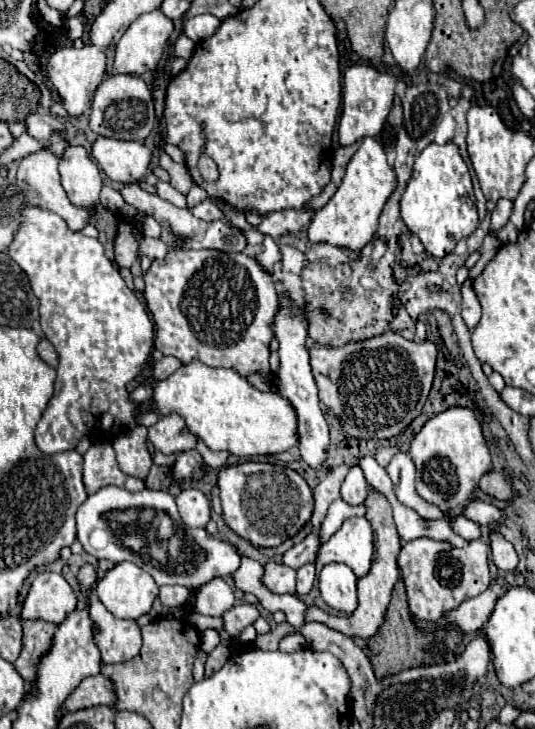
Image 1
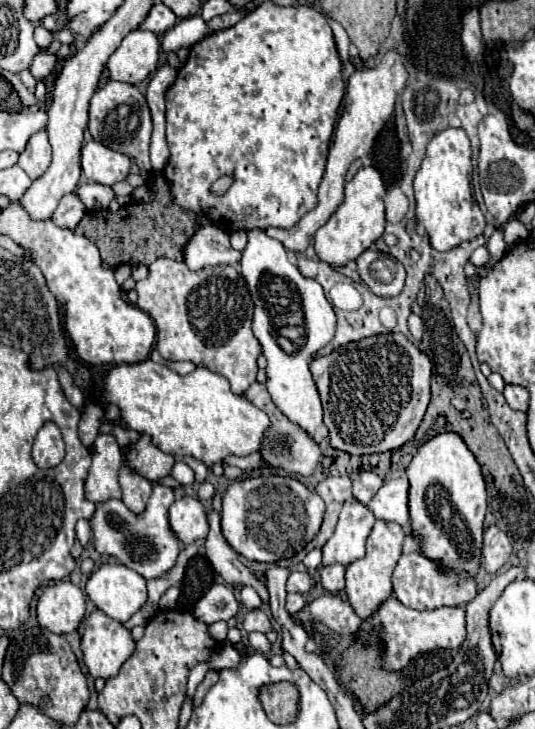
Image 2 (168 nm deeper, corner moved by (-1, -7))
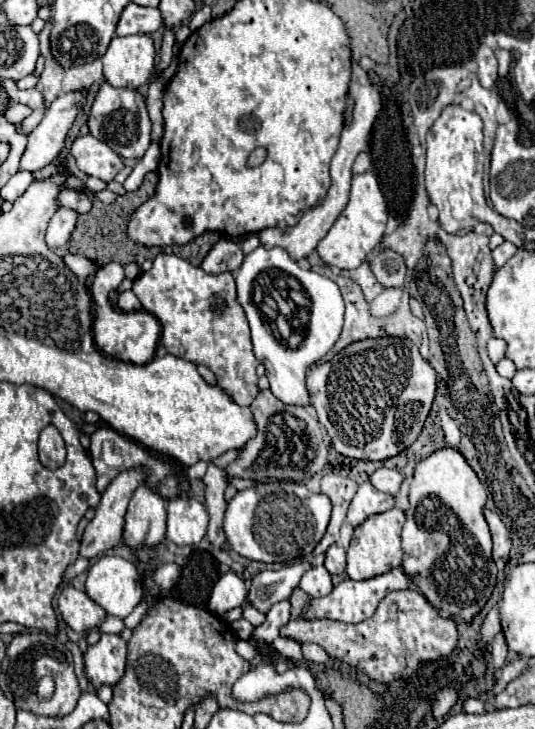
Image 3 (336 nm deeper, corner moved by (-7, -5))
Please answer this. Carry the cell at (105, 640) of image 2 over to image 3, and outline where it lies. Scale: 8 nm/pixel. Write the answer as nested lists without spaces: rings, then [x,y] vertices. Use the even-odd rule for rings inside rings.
[[[102,635],[98,643],[84,653],[84,675],[100,689],[102,685],[116,685],[124,675],[126,641],[120,635]]]

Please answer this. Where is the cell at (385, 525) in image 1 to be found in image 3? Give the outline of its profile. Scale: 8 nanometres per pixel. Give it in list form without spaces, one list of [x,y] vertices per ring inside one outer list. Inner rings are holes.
[[[394,507],[390,511],[384,513],[376,513],[372,517],[368,517],[364,523],[360,523],[354,529],[350,547],[348,547],[348,565],[346,565],[346,573],[350,579],[368,579],[368,577],[376,577],[380,573],[386,573],[388,569],[400,567],[402,561],[402,545],[400,545],[400,531],[404,525],[404,511]]]

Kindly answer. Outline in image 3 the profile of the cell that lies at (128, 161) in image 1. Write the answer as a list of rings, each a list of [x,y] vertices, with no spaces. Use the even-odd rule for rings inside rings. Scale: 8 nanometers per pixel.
[[[84,135],[84,137],[76,137],[76,141],[72,143],[70,155],[74,157],[78,169],[86,175],[98,177],[102,181],[112,181],[116,177],[116,173],[120,173],[124,169],[120,157],[102,141],[98,141],[92,135]]]

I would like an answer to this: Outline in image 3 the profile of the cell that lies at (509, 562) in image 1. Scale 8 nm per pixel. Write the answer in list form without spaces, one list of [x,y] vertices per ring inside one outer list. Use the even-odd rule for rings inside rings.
[[[484,509],[484,517],[486,517],[486,523],[490,527],[490,533],[492,533],[492,541],[494,541],[494,559],[500,559],[500,557],[506,557],[510,553],[510,547],[512,547],[512,539],[510,539],[510,531],[508,527],[502,523],[502,519],[490,511],[490,509]]]

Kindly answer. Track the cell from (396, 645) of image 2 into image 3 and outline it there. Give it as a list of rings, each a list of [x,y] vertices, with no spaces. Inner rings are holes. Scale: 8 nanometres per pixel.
[[[296,589],[290,597],[290,621],[280,629],[280,637],[298,643],[316,643],[330,657],[346,663],[352,669],[366,673],[372,681],[388,685],[396,679],[408,679],[426,661],[448,657],[458,641],[458,629],[452,619],[442,619],[416,589],[388,593],[376,613],[362,623],[342,623],[332,619],[304,619],[302,609],[310,605],[312,597]]]

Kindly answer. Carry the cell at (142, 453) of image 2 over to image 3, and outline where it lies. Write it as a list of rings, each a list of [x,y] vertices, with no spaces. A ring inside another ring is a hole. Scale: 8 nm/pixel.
[[[130,469],[130,471],[124,471],[120,473],[110,485],[108,489],[102,493],[102,499],[96,507],[96,515],[94,519],[88,523],[88,527],[84,529],[84,535],[82,535],[82,541],[80,541],[80,555],[86,557],[86,559],[94,559],[110,549],[114,549],[116,545],[120,545],[122,541],[122,527],[124,527],[124,513],[126,513],[126,507],[128,507],[128,501],[134,493],[134,489],[138,485],[144,483],[144,469]]]

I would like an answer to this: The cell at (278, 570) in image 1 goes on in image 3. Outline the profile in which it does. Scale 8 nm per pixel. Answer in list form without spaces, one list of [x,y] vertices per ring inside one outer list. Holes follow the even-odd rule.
[[[324,565],[312,567],[304,573],[304,577],[300,581],[300,589],[306,591],[310,597],[324,597],[334,589],[332,575],[326,571]]]

